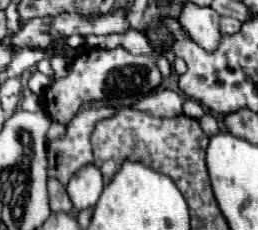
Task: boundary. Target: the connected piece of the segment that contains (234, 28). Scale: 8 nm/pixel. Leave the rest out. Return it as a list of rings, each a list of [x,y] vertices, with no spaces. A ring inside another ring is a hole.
[[[220,16],[220,30],[224,32],[224,34],[234,34],[234,32],[238,32],[238,28],[240,28],[240,20],[236,20],[236,18],[230,18],[230,16]]]

